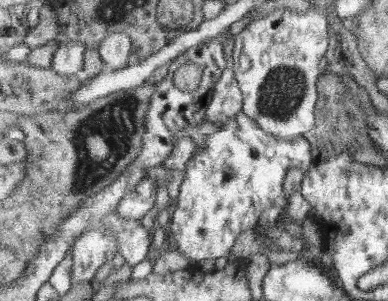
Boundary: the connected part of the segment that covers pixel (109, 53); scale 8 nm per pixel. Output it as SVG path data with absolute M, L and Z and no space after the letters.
M117 32L103 40L99 52L106 69L120 70L130 65L133 39L129 35Z

